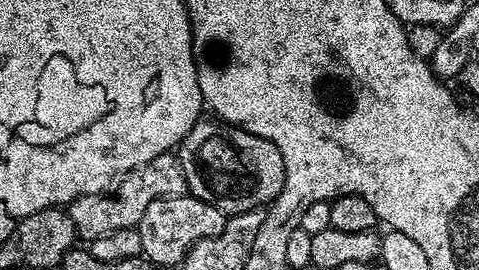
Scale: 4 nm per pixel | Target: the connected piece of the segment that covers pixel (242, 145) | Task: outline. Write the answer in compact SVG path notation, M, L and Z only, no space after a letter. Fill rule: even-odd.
M209 117L199 118L198 123L186 133L184 140L179 142L176 147L178 163L184 172L186 189L190 197L199 198L212 204L227 216L269 207L284 188L284 180L286 179L284 156L280 156L280 148L276 148L276 144L272 144L260 136L249 134L240 126L232 126Z

